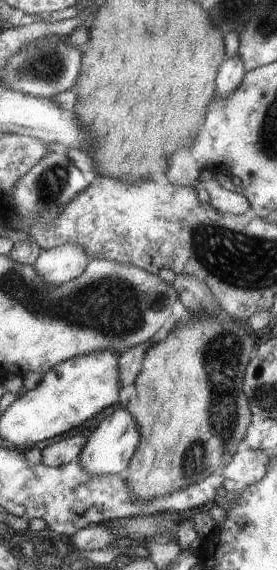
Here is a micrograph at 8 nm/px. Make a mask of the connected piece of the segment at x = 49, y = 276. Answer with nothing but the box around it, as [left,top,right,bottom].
[34,243,92,287]

